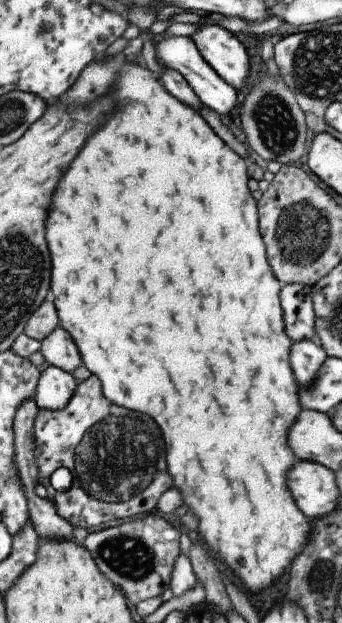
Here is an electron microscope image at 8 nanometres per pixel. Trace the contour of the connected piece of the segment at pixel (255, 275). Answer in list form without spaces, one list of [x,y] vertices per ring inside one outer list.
[[[124,54],[102,56],[87,64],[71,89],[52,104],[91,104],[109,90],[117,100],[129,98],[129,102],[123,102],[123,106],[115,110],[111,120],[107,120],[103,128],[99,128],[79,150],[79,156],[75,156],[75,160],[69,164],[63,180],[59,180],[51,200],[51,212],[47,214],[45,234],[53,260],[51,292],[55,296],[59,326],[73,338],[75,346],[79,346],[82,364],[99,378],[106,400],[135,412],[143,412],[159,424],[167,442],[169,474],[173,476],[175,486],[183,492],[185,504],[199,516],[199,530],[205,536],[205,542],[211,550],[219,552],[223,562],[233,572],[237,572],[245,586],[251,588],[255,594],[257,590],[267,588],[275,578],[279,578],[283,570],[291,564],[293,556],[301,552],[303,540],[307,540],[311,524],[295,506],[285,484],[287,470],[293,468],[298,461],[295,452],[291,452],[287,446],[287,430],[295,424],[303,406],[299,402],[299,384],[289,366],[291,340],[285,334],[285,322],[279,304],[281,286],[269,268],[265,242],[257,228],[255,200],[248,188],[249,162],[221,140],[199,112],[171,96],[160,78],[149,71],[144,63]]]

